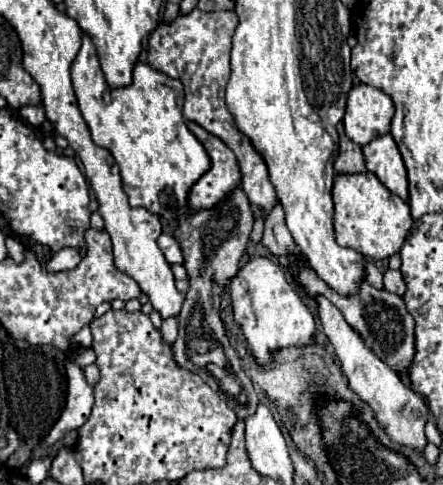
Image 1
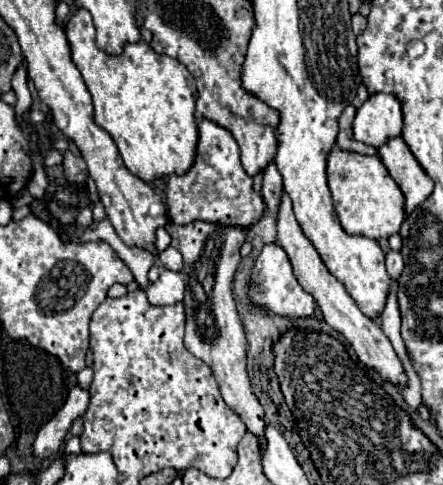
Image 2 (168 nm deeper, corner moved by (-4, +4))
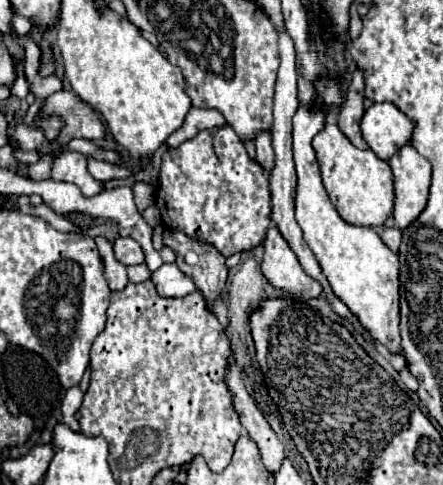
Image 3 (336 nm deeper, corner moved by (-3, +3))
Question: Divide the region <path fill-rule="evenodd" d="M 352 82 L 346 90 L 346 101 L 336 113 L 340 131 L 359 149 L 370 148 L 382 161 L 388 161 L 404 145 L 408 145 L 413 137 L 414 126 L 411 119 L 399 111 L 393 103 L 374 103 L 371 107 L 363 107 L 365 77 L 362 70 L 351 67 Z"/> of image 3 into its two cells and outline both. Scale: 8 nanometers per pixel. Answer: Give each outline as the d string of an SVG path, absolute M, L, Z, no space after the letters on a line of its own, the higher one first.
M351 67L352 82L346 90L346 101L341 110L336 113L336 119L340 131L347 136L349 141L359 149L369 148L363 134L361 134L361 119L365 114L366 108L363 107L365 77L362 70Z
M387 102L367 108L360 128L369 148L382 161L388 161L398 149L410 144L414 131L411 119Z

